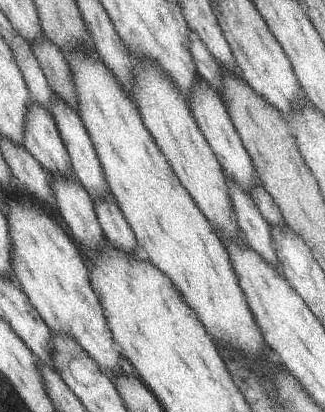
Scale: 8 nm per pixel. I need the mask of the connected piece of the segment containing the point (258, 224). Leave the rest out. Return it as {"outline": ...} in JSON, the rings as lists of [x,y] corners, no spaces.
{"outline":[[[230,179],[226,183],[228,183],[228,193],[232,199],[234,215],[236,215],[242,238],[254,253],[262,257],[262,261],[266,261],[268,265],[272,265],[276,271],[280,272],[282,267],[278,263],[278,255],[272,245],[271,225],[262,217],[249,193]]]}

